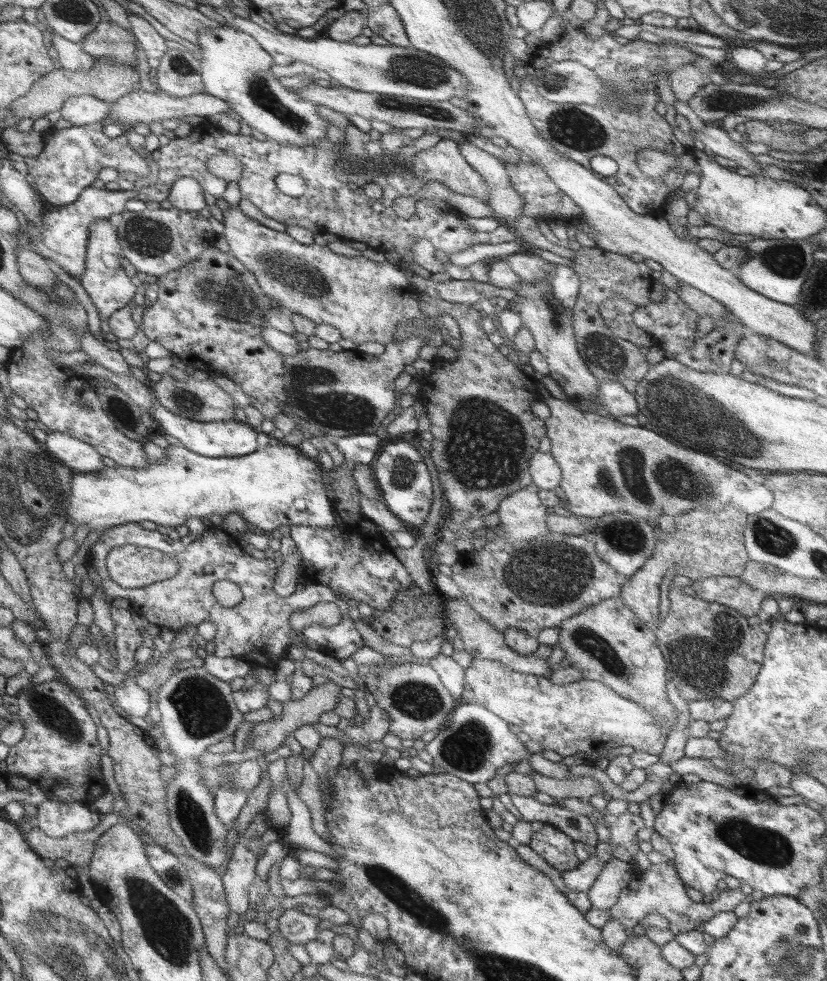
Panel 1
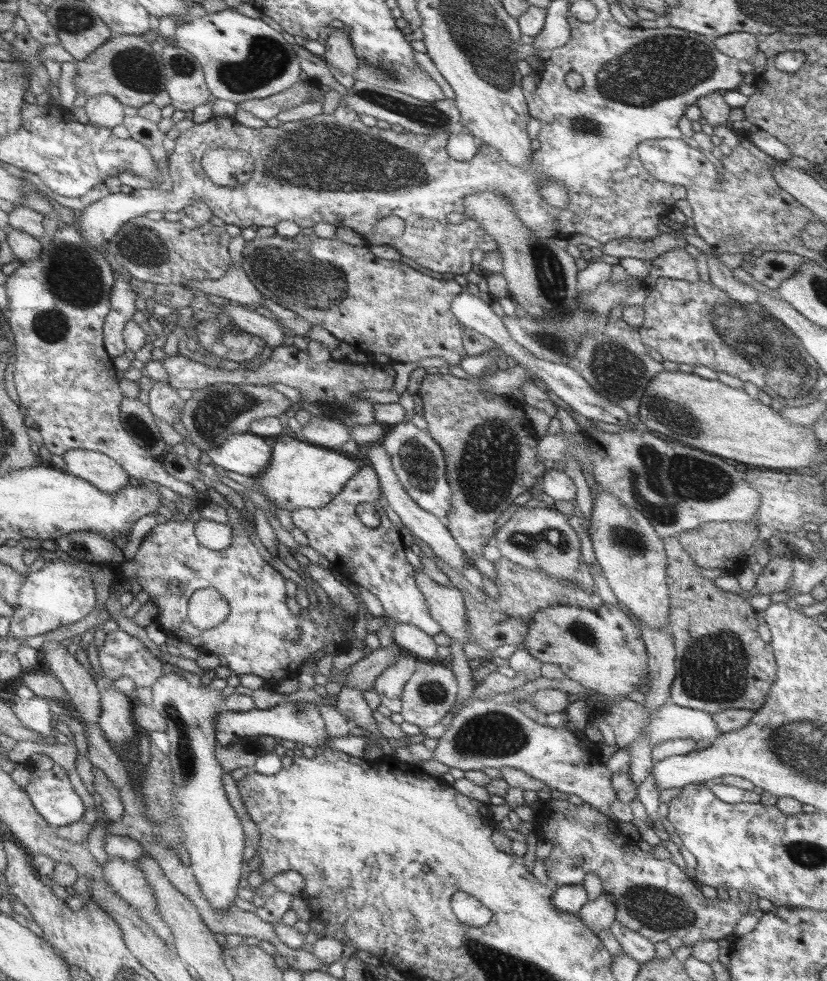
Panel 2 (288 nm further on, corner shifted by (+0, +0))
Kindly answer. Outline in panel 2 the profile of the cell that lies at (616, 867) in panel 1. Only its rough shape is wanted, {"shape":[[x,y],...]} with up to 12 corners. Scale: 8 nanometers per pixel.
{"shape":[[605,892],[589,900],[579,920],[589,930],[615,922],[615,902]]}

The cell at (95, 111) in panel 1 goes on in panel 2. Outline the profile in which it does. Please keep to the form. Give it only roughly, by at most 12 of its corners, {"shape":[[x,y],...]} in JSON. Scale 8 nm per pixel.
{"shape":[[91,96],[83,110],[91,126],[123,124],[123,104],[113,96]]}

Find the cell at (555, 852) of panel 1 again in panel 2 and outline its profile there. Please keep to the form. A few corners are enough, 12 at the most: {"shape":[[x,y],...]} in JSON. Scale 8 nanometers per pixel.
{"shape":[[545,800],[551,888],[595,872],[615,920],[653,944],[733,934],[741,900],[703,898],[589,804]]}

